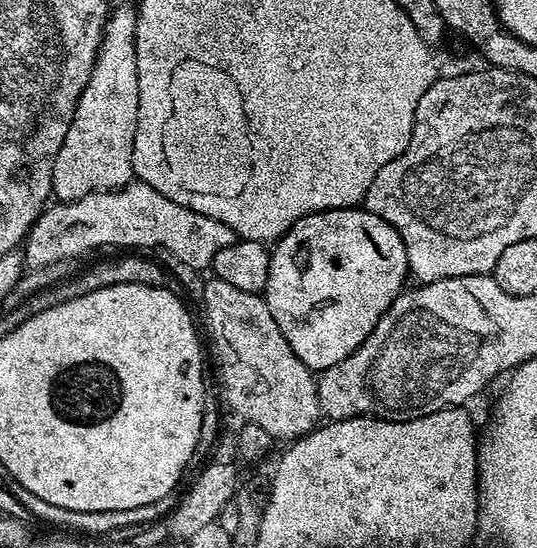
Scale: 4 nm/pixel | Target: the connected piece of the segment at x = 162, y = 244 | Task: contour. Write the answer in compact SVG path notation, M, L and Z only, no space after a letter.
M132 181L118 191L94 191L91 195L75 199L71 203L59 201L54 205L44 210L26 237L25 263L28 268L51 267L62 259L71 259L74 255L85 254L86 251L95 251L98 247L123 247L119 249L160 247L160 252L177 257L177 261L185 261L185 265L189 265L194 271L202 272L210 268L213 257L217 257L217 253L221 253L225 245L233 245L237 238L229 225L213 217L205 217L205 213L197 213L185 205L177 205L177 201L157 193L157 189L138 181Z

